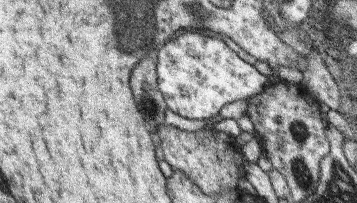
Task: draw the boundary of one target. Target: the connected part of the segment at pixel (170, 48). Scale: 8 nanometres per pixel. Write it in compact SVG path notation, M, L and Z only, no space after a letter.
M181 31L156 50L156 80L166 109L187 119L215 117L227 103L247 100L261 93L267 81L217 37Z

